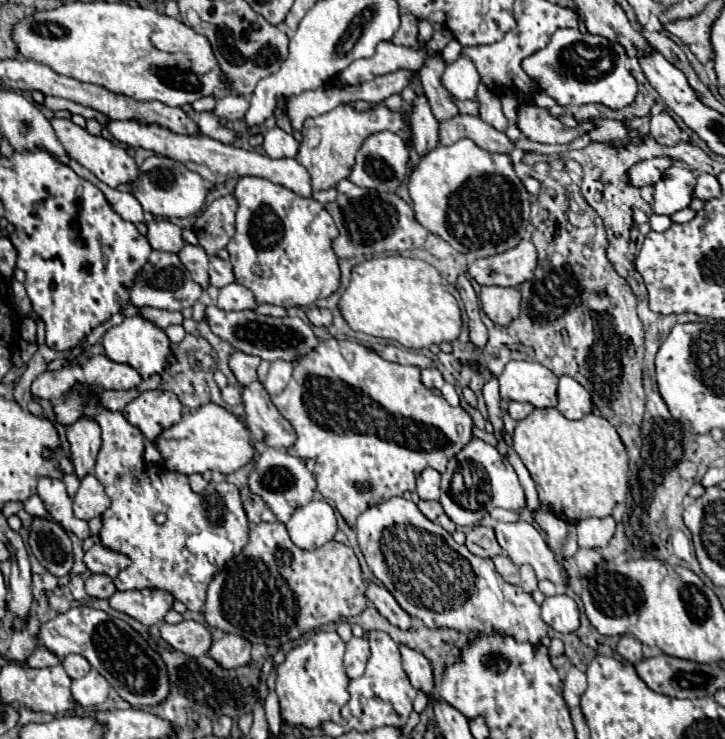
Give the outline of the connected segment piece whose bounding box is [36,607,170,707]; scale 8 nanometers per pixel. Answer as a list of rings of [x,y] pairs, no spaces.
[[[74,607],[42,623],[36,637],[40,647],[52,651],[60,659],[70,653],[86,657],[92,669],[106,677],[116,693],[132,707],[156,707],[158,703],[164,703],[166,695],[170,693],[170,677],[166,671],[166,663],[162,663],[162,657],[126,621],[110,617],[100,609]]]

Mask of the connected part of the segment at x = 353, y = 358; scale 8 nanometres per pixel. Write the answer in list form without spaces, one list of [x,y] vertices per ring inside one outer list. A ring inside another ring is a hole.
[[[328,339],[328,341],[322,341],[312,353],[308,353],[294,369],[292,373],[292,379],[290,383],[286,385],[286,389],[272,397],[272,403],[278,407],[280,415],[284,419],[288,419],[292,423],[292,427],[296,429],[296,443],[292,449],[288,449],[290,455],[294,457],[300,457],[300,459],[310,459],[314,457],[316,459],[316,469],[314,469],[314,477],[316,477],[316,483],[318,483],[318,491],[332,499],[336,503],[336,509],[342,513],[342,517],[348,521],[350,527],[356,525],[356,517],[370,505],[370,503],[382,503],[394,495],[404,495],[406,491],[414,491],[416,489],[416,477],[422,473],[422,469],[426,469],[428,465],[434,467],[438,473],[446,471],[446,465],[448,461],[458,455],[458,451],[462,451],[462,447],[466,447],[466,443],[470,443],[472,439],[472,417],[468,415],[468,411],[464,411],[462,407],[452,407],[444,397],[440,395],[434,395],[430,393],[424,383],[420,381],[420,367],[414,367],[414,365],[398,365],[398,363],[390,363],[386,359],[382,359],[378,353],[372,353],[368,351],[364,345],[360,343],[354,343],[354,341],[338,341],[338,339]],[[360,483],[362,485],[362,491],[358,491],[354,485]]]

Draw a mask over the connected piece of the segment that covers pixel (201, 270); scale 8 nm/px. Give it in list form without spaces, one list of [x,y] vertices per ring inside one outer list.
[[[184,243],[184,247],[178,251],[178,257],[182,259],[184,267],[192,273],[192,279],[200,283],[204,289],[208,287],[208,255],[202,247]]]

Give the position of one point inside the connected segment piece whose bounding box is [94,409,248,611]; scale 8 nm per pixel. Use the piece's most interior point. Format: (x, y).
(203, 530)

